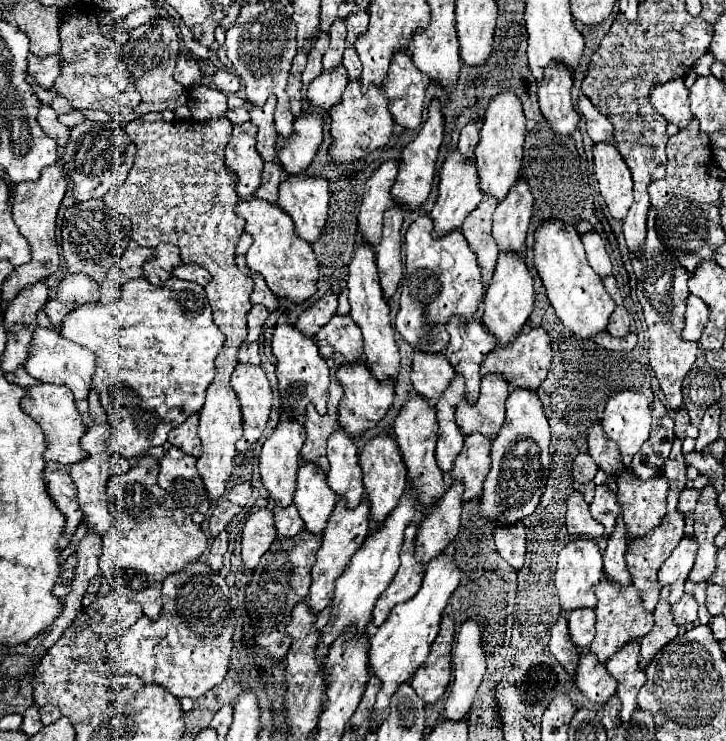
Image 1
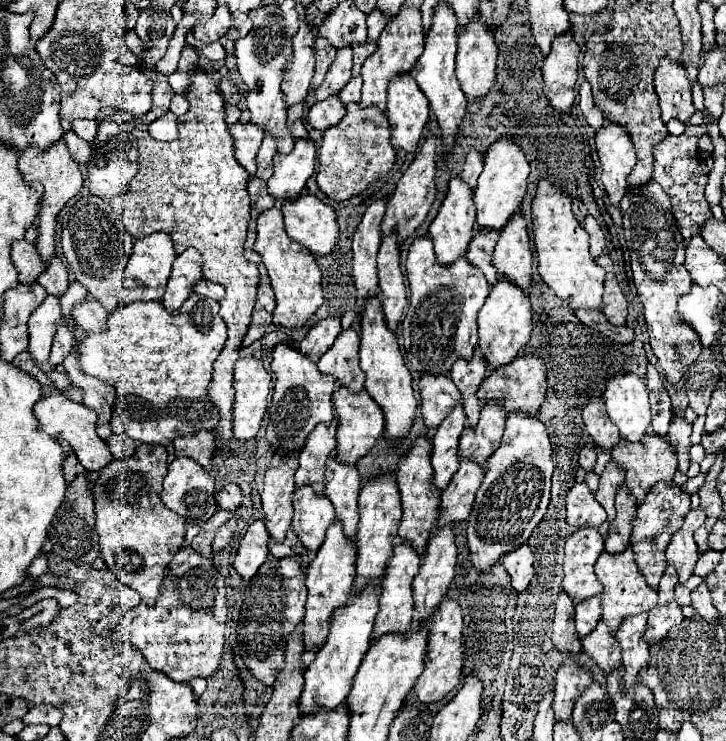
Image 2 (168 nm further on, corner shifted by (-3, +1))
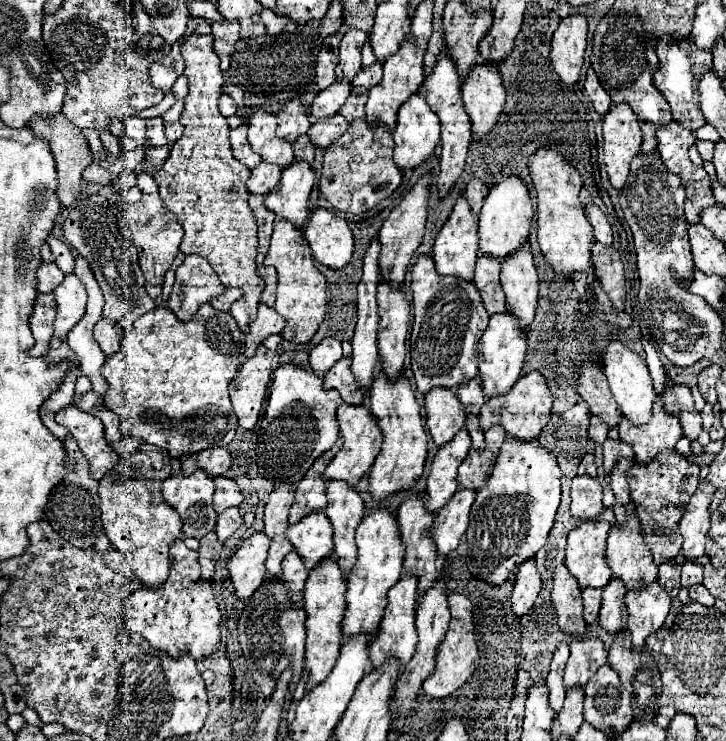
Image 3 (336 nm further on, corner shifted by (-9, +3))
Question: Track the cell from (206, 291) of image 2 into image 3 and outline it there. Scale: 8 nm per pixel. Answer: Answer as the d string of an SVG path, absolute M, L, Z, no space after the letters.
M229 288L223 296L219 296L219 300L213 300L211 306L217 308L217 310L223 310L223 312L229 312L229 306L239 300L243 296L243 290L237 290L237 288Z

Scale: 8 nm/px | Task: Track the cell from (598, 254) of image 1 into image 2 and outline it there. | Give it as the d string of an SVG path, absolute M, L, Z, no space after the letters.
M587 216L583 222L583 228L591 238L591 256L599 258L599 256L607 254L607 240L605 240L605 234L603 234L601 226L597 224L597 220L593 216Z

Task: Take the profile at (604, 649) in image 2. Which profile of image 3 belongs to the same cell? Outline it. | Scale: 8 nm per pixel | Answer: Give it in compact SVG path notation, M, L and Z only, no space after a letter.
M611 578L603 588L603 604L599 612L599 624L609 632L617 634L627 626L627 608L625 608L625 592L623 580Z

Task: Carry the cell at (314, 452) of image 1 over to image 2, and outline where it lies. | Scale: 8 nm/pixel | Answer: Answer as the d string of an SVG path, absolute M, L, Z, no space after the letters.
M337 418L327 424L317 424L315 430L307 436L305 448L299 454L299 468L295 472L297 486L311 484L317 494L323 494L325 490L325 460L335 450L335 428Z

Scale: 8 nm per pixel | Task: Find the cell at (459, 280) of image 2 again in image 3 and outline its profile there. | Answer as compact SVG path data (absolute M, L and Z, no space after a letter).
M421 256L411 270L413 326L411 326L411 370L421 394L441 386L457 388L477 376L477 344L489 316L473 282L453 276L439 276L431 256Z

